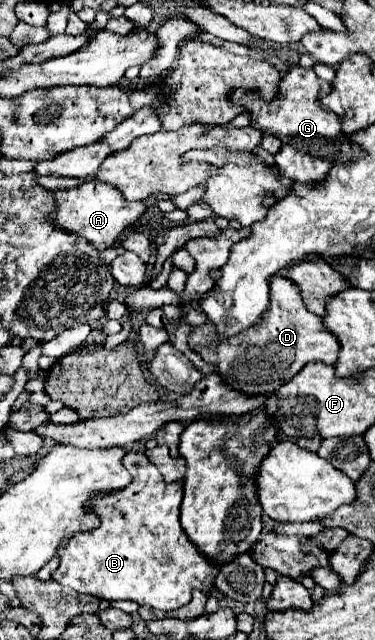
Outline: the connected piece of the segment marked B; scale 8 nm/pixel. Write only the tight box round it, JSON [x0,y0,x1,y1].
[52,452,220,612]

